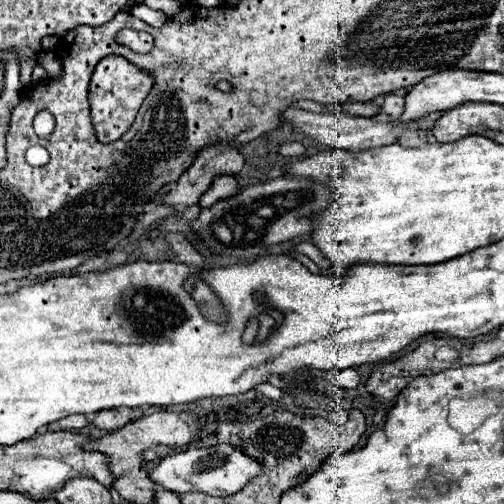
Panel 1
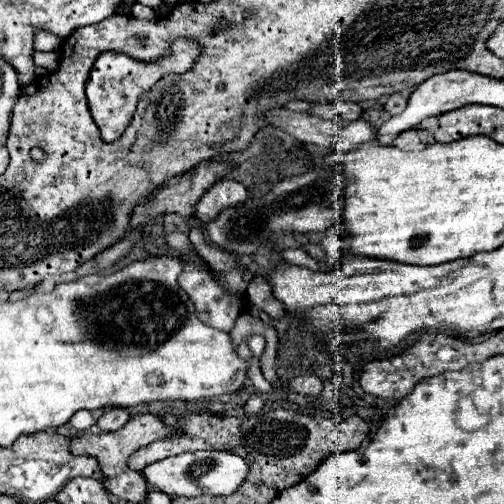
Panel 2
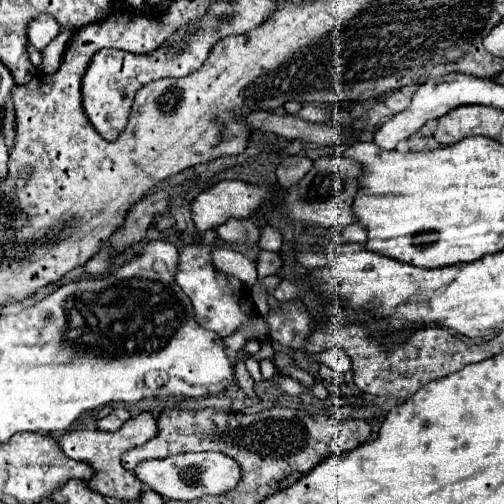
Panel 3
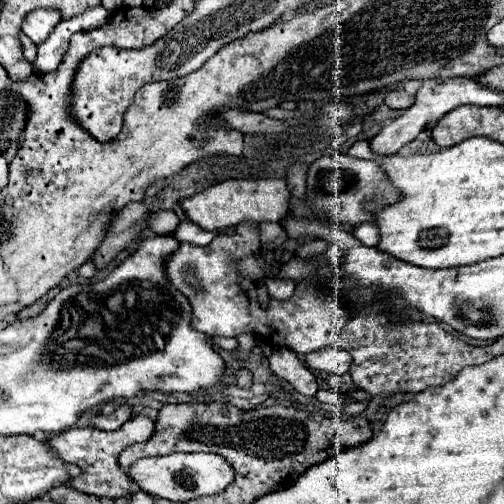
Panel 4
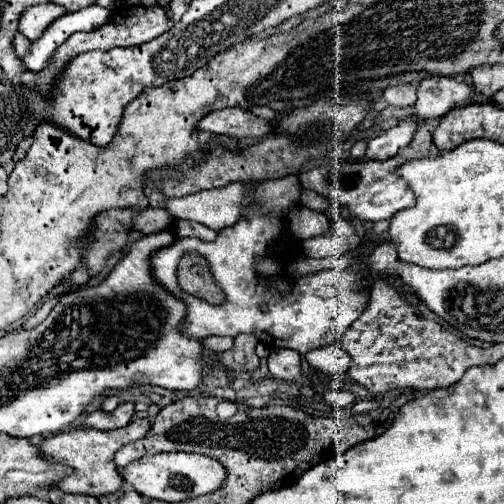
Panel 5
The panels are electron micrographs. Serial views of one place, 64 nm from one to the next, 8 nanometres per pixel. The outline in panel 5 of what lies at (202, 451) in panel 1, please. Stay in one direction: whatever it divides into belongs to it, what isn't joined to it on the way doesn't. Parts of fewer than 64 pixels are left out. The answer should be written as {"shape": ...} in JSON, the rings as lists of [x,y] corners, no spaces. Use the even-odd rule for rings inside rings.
{"shape":[[[186,452],[144,456],[118,470],[122,474],[122,480],[128,482],[140,496],[150,500],[164,500],[164,502],[182,502],[194,496],[210,494],[222,486],[226,474],[224,466],[214,458],[202,454],[186,454]]]}

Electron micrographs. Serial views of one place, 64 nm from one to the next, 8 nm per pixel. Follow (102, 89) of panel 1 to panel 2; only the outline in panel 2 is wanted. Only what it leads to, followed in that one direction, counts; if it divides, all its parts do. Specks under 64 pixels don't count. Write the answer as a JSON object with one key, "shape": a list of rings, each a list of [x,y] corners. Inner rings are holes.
{"shape":[[[184,36],[172,42],[172,54],[164,56],[164,60],[154,60],[152,64],[142,60],[132,60],[122,52],[102,52],[96,58],[94,68],[90,70],[90,76],[86,80],[88,108],[96,126],[100,128],[102,140],[114,142],[116,138],[120,138],[132,120],[132,114],[136,110],[136,104],[142,92],[150,90],[164,74],[184,74],[188,68],[192,68],[192,64],[196,64],[200,54],[202,54],[202,48],[194,40]]]}

